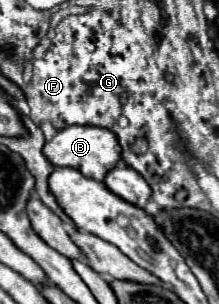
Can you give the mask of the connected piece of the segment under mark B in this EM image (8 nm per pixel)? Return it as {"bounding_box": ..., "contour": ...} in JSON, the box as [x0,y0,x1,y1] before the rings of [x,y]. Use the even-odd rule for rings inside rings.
{"bounding_box":[44,126,122,180],"contour":[[[68,126],[68,128],[62,128],[50,142],[46,142],[44,154],[54,166],[76,168],[92,180],[104,180],[108,170],[112,170],[122,158],[120,156],[122,150],[118,146],[118,136],[112,130],[100,128],[100,126]]]}

